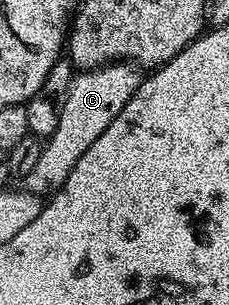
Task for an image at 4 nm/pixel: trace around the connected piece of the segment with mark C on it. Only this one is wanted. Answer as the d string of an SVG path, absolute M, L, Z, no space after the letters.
M108 64L97 70L79 70L72 77L57 132L53 132L43 142L43 149L47 151L47 170L43 170L43 196L54 194L65 184L65 180L69 180L69 172L77 168L77 160L89 152L93 140L97 140L97 136L101 136L101 132L113 124L117 112L129 104L140 81L140 71L131 64Z

